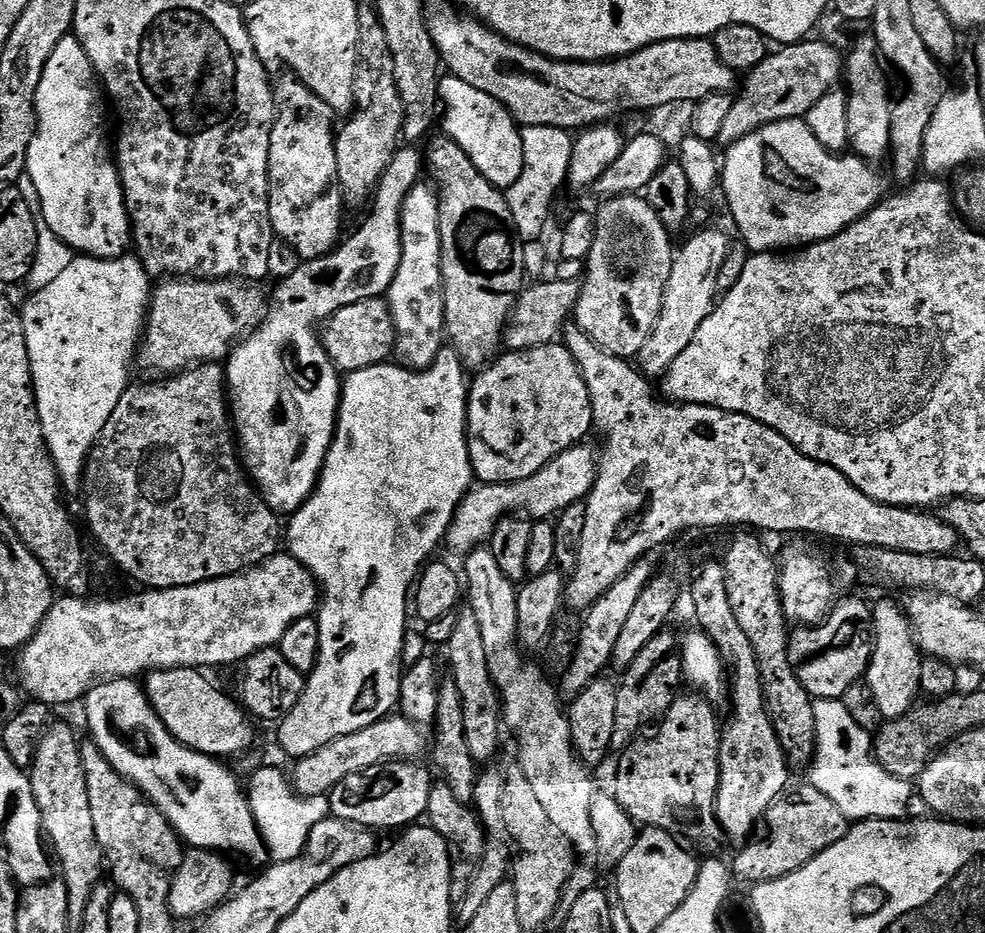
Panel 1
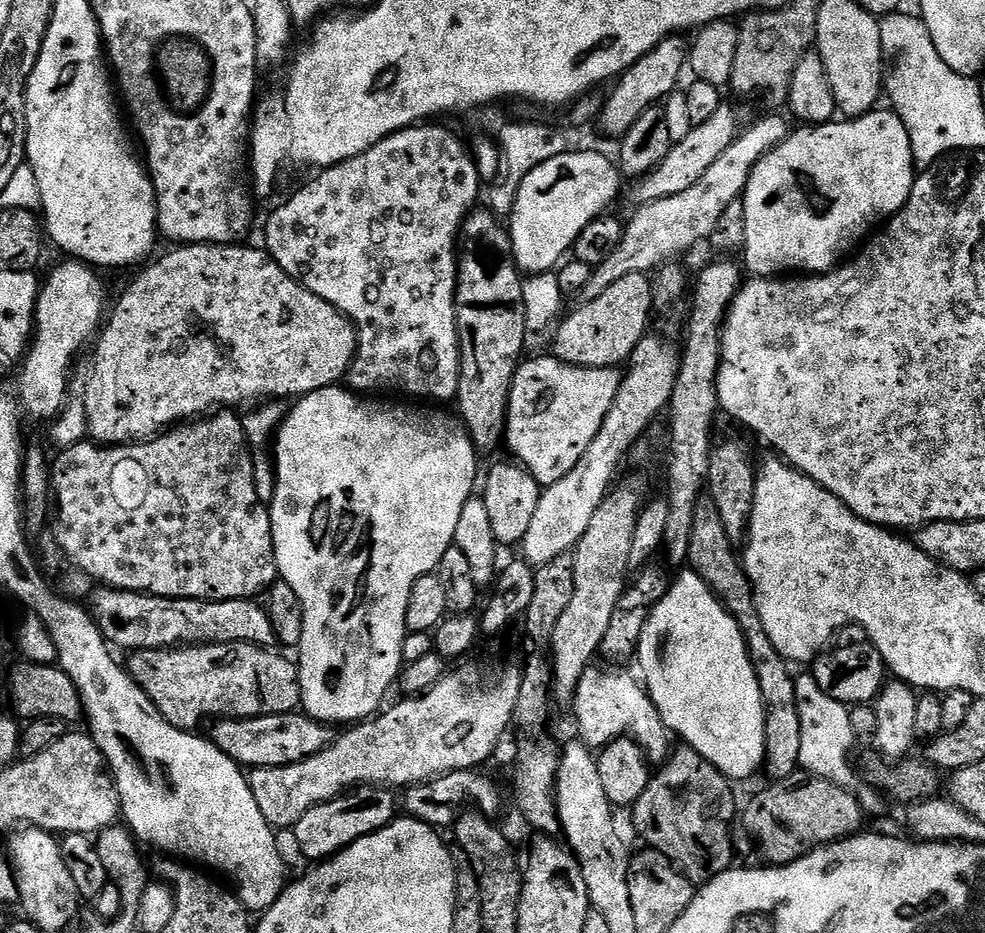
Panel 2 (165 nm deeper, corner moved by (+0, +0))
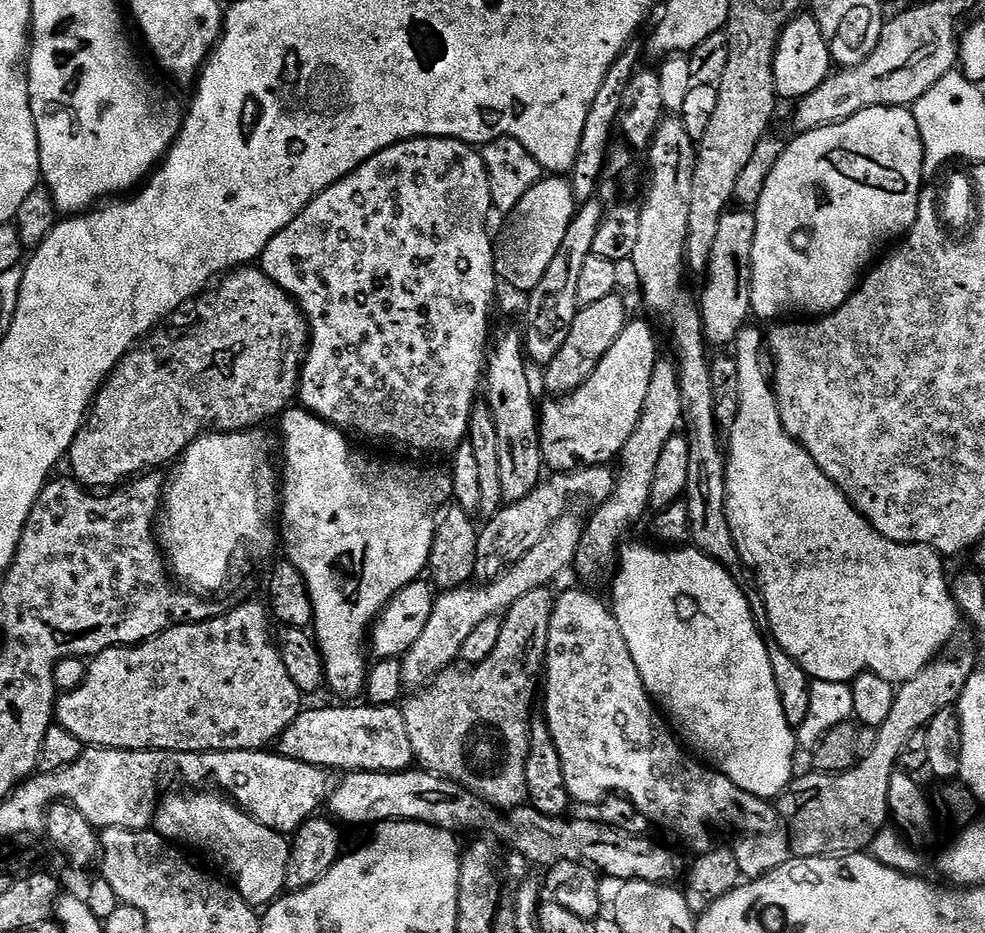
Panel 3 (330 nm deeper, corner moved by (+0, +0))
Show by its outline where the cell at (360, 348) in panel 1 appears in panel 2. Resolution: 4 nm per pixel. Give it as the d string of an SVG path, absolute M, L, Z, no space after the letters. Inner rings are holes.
M237 242L234 244L187 244L175 247L165 256L157 255L147 267L140 270L145 272L138 273L133 278L132 285L121 294L120 301L113 308L111 305L110 315L94 344L96 361L93 362L92 373L84 384L84 397L82 397L88 423L88 436L95 443L115 446L143 442L161 435L165 430L181 422L191 422L203 417L215 408L236 410L239 409L239 404L256 406L261 402L279 401L281 399L279 396L292 396L291 398L308 396L314 390L339 385L347 377L352 360L356 356L355 324L344 313L330 306L330 302L318 298L318 294L306 290L303 284L290 278L290 274L286 274L286 270L282 270L282 266L278 266L263 247L243 248L244 246L243 243Z

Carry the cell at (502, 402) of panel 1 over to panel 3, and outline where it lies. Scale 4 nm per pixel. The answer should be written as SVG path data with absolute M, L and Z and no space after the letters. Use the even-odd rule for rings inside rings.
M633 319L624 332L606 350L602 362L578 386L578 390L557 395L543 401L539 409L540 449L544 463L553 473L574 472L585 466L604 466L615 461L626 446L638 418L642 414L642 402L646 402L646 389L650 386L650 374L658 359L656 336L644 320Z

